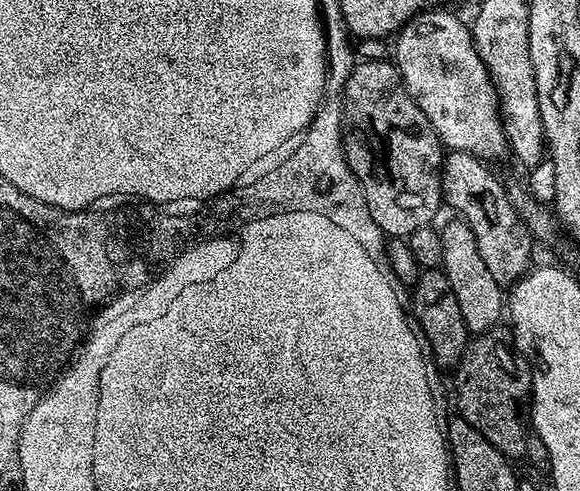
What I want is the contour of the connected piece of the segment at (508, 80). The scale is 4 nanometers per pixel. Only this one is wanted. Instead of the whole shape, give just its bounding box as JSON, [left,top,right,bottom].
[481,28,545,169]

